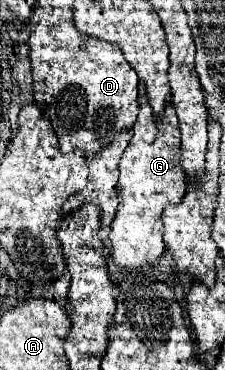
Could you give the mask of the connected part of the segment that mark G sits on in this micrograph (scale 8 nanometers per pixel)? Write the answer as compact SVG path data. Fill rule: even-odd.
M140 81L140 113L132 127L132 141L128 143L122 159L120 159L120 181L118 181L118 209L116 219L112 221L110 231L110 243L112 243L112 259L118 267L126 269L138 269L142 265L156 263L164 253L164 225L162 225L162 211L166 203L178 203L186 193L186 173L180 167L180 129L178 129L178 117L174 111L172 101L166 103L164 117L158 119L152 115L152 107L148 103L148 95L144 91L144 85Z

